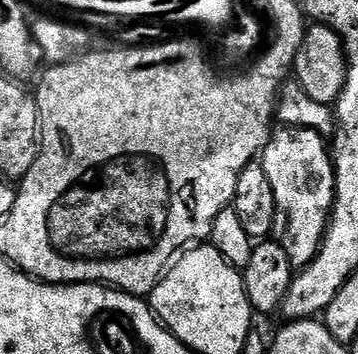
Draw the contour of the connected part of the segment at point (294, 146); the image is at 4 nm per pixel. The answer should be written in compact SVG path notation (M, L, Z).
M279 126L271 133L261 153L261 163L265 174L269 174L269 182L273 182L273 198L277 202L275 211L274 243L285 250L289 256L292 269L304 268L317 254L327 232L327 221L331 219L331 207L335 204L335 165L328 141L308 128L289 128Z

